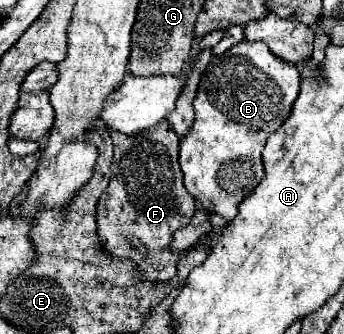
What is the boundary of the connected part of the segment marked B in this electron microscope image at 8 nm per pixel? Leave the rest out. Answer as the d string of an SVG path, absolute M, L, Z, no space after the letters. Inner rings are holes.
M240 42L222 56L212 56L208 70L200 78L194 98L196 120L188 134L180 138L180 166L184 172L186 190L210 212L232 220L238 214L238 204L252 194L264 176L262 148L266 138L276 132L288 118L292 104L300 92L300 70L294 64L280 62L264 42Z

